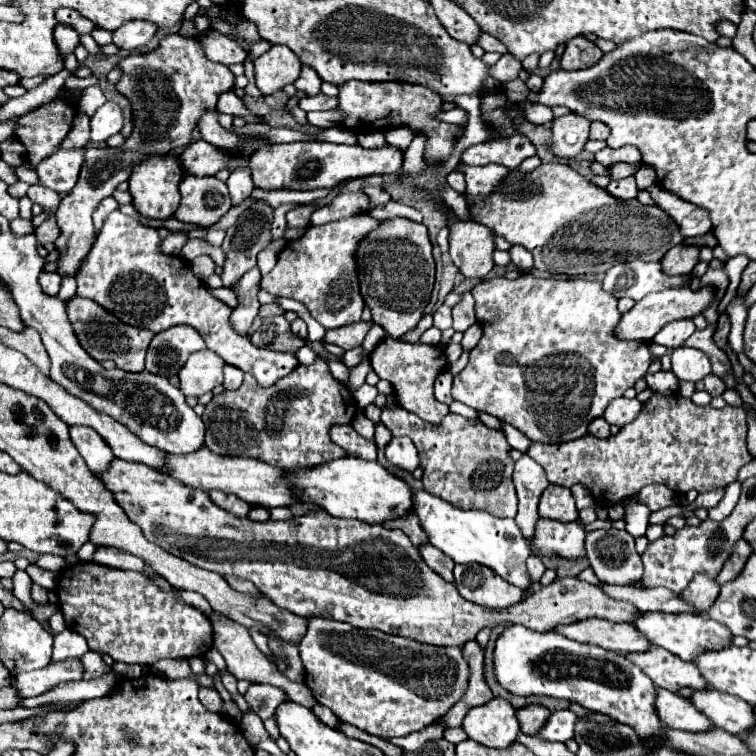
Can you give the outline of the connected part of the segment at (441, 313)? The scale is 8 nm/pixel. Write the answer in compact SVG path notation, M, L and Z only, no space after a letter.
M442 305L436 313L434 313L434 327L438 327L438 329L448 329L448 327L452 327L452 313L450 313L450 307L446 307L446 305Z

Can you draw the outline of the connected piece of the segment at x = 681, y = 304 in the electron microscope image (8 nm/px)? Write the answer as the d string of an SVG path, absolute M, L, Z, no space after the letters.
M682 287L682 289L664 289L658 293L650 293L642 301L638 301L628 313L622 315L622 319L618 321L618 327L614 329L614 335L618 335L618 339L626 339L626 341L652 341L654 335L666 323L676 321L676 319L692 319L694 315L702 313L704 307L712 301L714 301L712 287L702 287L698 291L692 291L690 287Z

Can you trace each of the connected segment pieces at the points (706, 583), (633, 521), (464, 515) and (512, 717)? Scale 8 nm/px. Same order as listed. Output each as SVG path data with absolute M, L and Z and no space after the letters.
M696 575L690 581L690 587L682 591L682 599L698 607L700 611L706 611L714 603L718 593L720 593L720 585L716 583L716 579L710 579L706 575Z
M634 503L630 507L624 509L624 521L626 521L626 531L638 539L646 535L646 527L648 527L648 517L650 517L650 509L642 503Z
M418 491L414 495L414 513L428 533L430 543L446 553L454 563L480 563L522 591L532 589L532 579L526 571L526 559L532 553L514 519L500 519L486 511L464 511L426 491Z
M492 699L486 705L470 709L462 729L478 743L502 749L516 741L520 723L516 719L516 709L506 699Z

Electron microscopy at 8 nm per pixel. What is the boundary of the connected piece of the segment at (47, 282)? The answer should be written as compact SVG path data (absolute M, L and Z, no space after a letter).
M40 273L40 287L42 291L46 291L46 295L58 295L58 289L60 289L60 275L58 273Z

